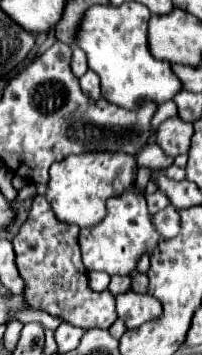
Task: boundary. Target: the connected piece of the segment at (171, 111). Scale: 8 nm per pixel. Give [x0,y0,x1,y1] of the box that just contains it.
[153,101,179,129]

